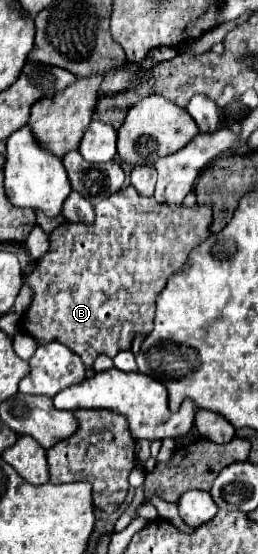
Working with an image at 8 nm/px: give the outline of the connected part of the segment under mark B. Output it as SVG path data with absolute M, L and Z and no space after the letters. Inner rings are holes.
M132 186L98 200L94 212L96 220L92 224L68 222L50 234L50 250L38 260L34 272L26 276L34 298L22 320L22 330L34 336L38 344L52 340L62 342L70 346L86 366L92 366L94 358L100 354L114 358L120 350L130 350L138 332L150 334L158 294L168 278L184 266L190 250L210 236L208 228L212 222L210 206L166 206L154 202L154 198L140 196Z

